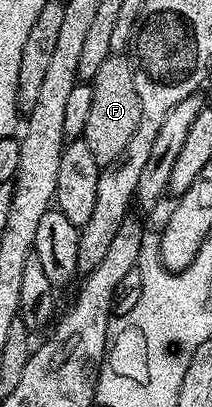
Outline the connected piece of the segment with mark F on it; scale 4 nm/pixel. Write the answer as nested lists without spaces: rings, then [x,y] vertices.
[[[110,54],[99,66],[99,74],[91,81],[91,115],[87,118],[87,126],[83,139],[91,146],[91,154],[95,154],[95,162],[102,166],[115,162],[123,150],[127,150],[127,142],[135,134],[141,117],[139,94],[135,94],[135,74],[133,62],[128,55]]]

